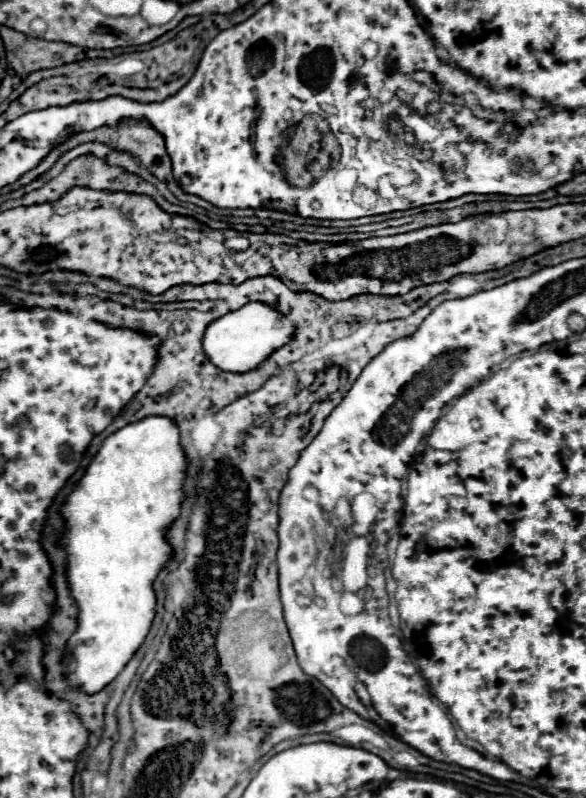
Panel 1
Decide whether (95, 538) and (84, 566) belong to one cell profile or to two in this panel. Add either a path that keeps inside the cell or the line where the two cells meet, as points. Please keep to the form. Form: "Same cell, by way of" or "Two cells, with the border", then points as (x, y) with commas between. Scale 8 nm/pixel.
Same cell, by way of (89, 552)

